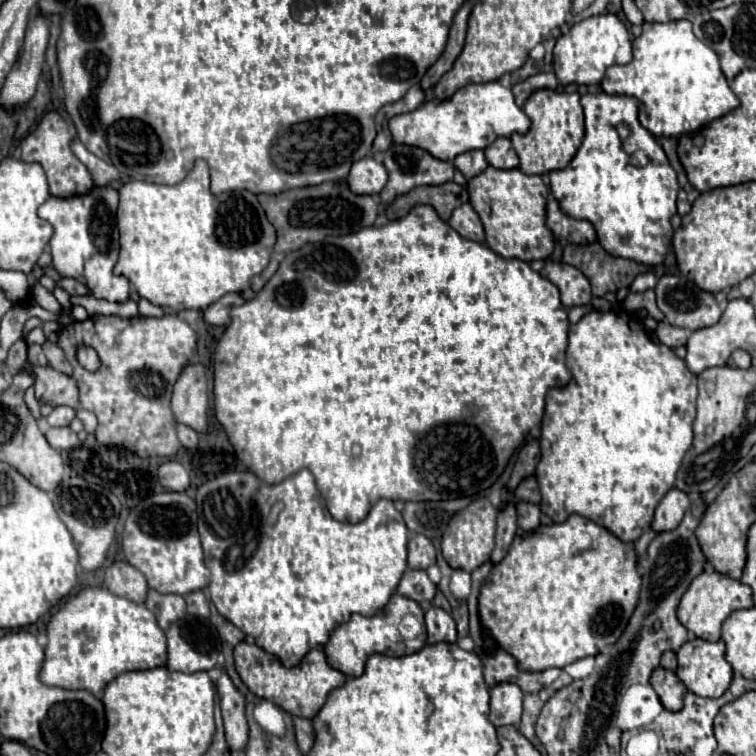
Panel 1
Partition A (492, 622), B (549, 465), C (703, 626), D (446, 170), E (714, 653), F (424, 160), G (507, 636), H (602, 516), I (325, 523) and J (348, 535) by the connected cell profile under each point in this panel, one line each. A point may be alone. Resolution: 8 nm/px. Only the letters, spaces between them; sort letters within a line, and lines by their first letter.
A G
B H
C
D F
E
I J

